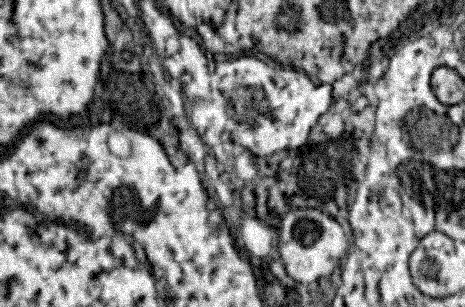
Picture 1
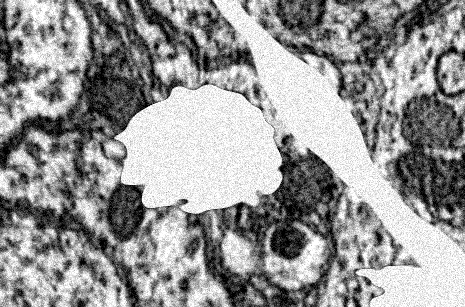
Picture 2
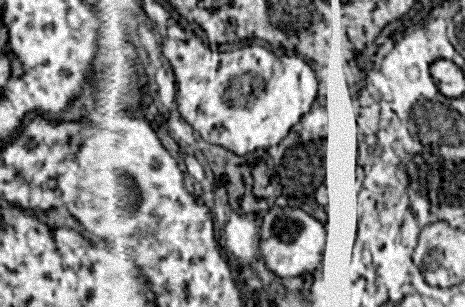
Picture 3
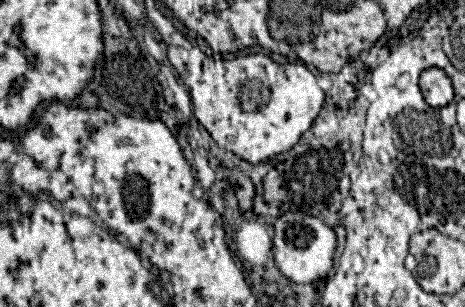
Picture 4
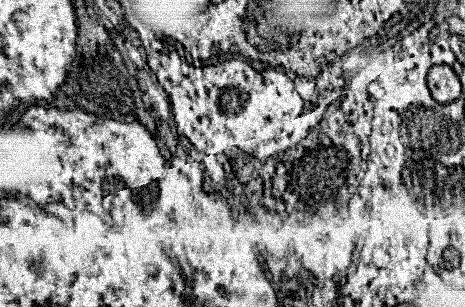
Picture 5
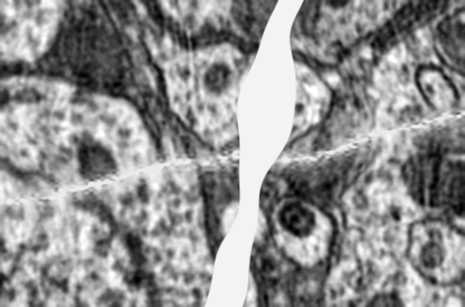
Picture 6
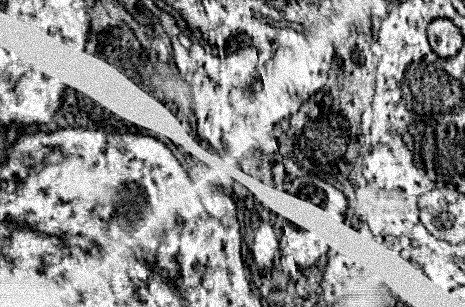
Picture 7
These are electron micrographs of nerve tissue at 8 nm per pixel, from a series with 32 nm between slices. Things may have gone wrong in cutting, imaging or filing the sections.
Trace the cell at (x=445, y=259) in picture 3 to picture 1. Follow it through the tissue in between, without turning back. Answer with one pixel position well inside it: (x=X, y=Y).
(x=441, y=268)

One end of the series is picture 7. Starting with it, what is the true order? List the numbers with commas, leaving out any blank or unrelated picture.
7, 6, 5, 4, 3, 2, 1

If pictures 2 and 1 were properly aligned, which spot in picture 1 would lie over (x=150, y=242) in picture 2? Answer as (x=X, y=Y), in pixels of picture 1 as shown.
(x=173, y=225)

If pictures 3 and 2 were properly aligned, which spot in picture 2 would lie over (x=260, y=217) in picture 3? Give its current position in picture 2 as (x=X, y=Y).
(x=260, y=231)

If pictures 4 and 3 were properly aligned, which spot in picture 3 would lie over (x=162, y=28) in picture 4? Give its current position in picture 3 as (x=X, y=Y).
(x=159, y=21)

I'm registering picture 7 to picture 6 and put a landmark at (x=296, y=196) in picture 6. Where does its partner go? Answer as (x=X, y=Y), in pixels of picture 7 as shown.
(x=308, y=176)

